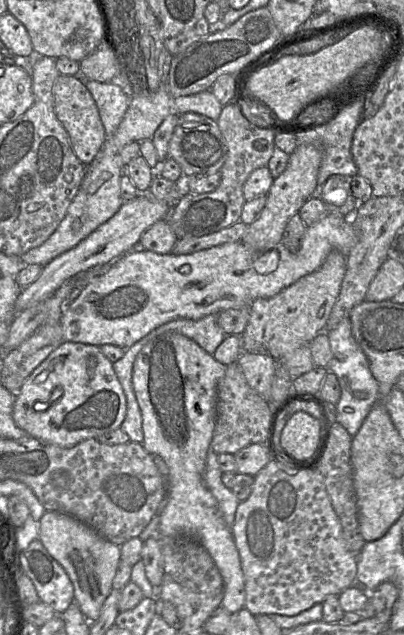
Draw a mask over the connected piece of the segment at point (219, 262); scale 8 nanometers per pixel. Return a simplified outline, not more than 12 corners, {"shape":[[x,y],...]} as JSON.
{"shape":[[337,213],[281,242],[137,247],[84,287],[65,341],[125,350],[174,319],[270,298],[357,242]]}

